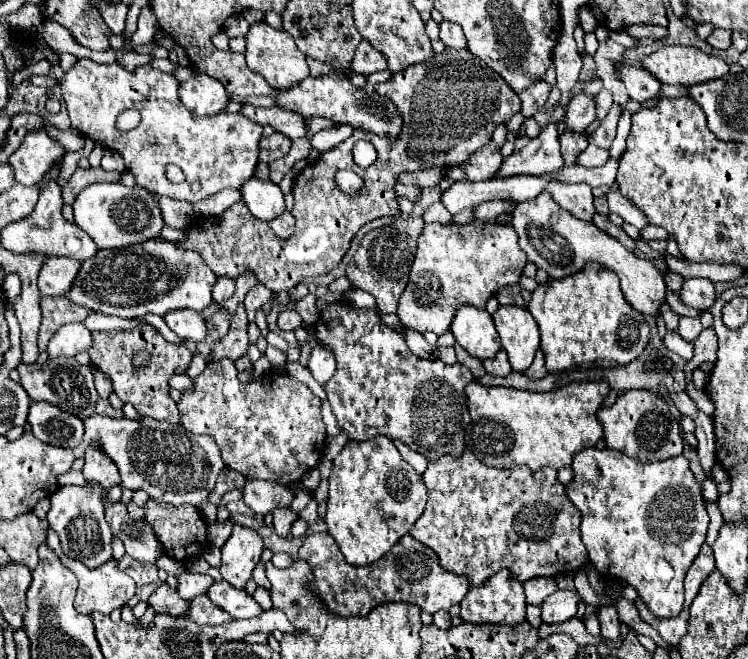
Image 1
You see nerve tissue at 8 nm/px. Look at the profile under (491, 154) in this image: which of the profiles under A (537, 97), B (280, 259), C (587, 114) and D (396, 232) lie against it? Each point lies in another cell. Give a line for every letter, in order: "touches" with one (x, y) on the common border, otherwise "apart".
A: apart
B: touches (475, 152)
C: apart
D: apart

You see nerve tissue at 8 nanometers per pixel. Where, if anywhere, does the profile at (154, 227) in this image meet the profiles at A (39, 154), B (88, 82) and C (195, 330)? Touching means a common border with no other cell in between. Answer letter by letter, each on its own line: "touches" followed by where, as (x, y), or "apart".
A: apart
B: touches (147, 189)
C: apart

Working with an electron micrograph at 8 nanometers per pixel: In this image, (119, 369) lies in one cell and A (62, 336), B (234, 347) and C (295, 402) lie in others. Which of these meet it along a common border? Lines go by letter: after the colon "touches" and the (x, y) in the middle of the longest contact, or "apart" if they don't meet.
A: touches (92, 341)
B: apart
C: touches (178, 412)

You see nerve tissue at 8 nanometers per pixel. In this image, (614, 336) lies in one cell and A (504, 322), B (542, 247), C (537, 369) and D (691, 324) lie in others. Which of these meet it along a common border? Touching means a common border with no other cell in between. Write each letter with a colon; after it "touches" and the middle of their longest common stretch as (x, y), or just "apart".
A: touches (536, 324)
B: touches (614, 274)
C: touches (544, 361)
D: apart

